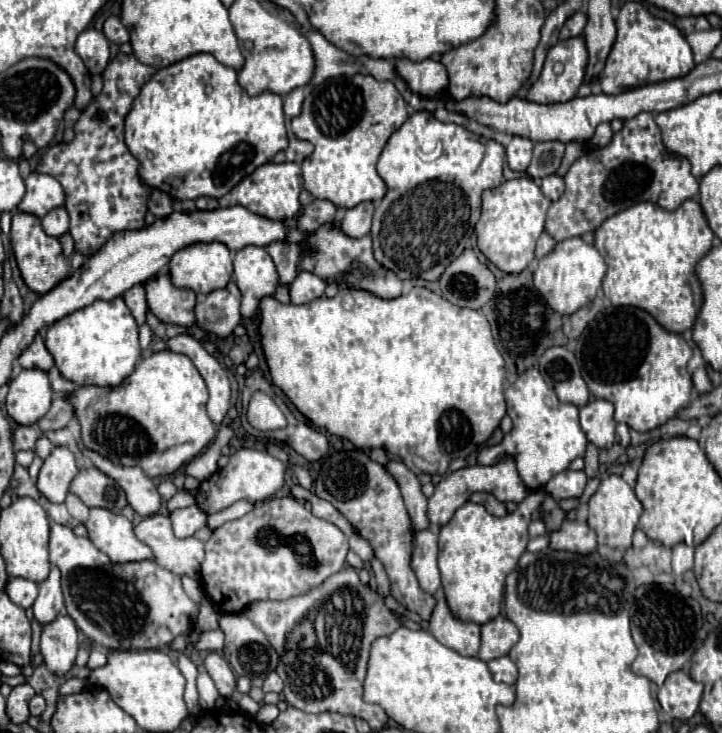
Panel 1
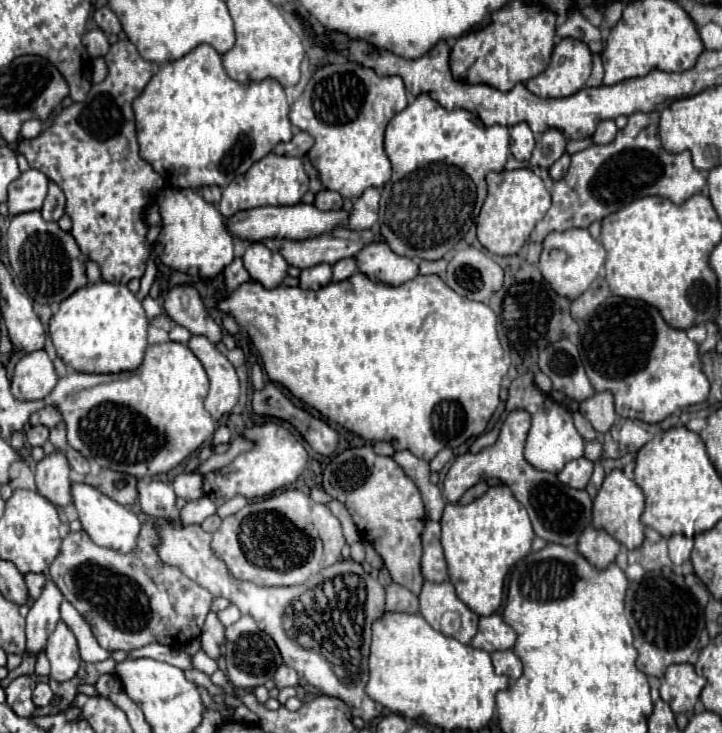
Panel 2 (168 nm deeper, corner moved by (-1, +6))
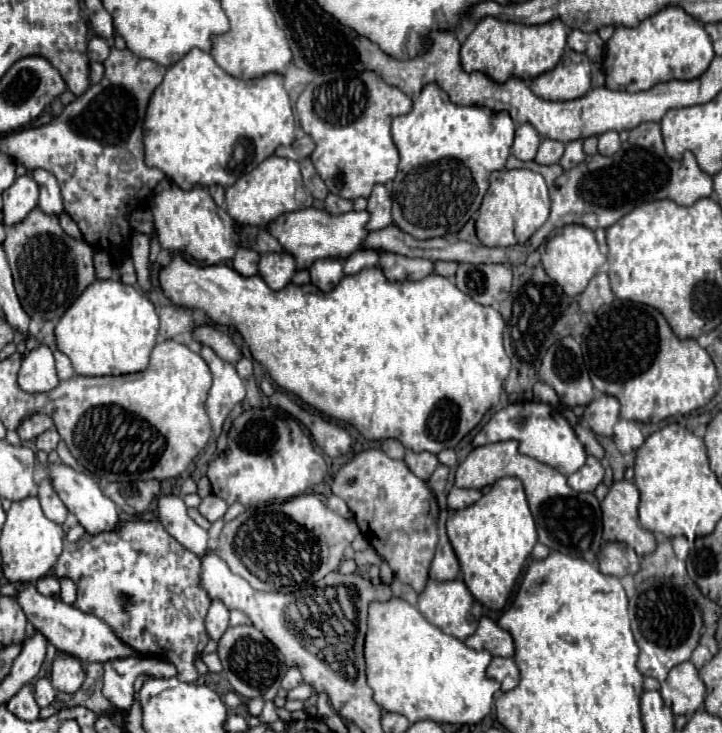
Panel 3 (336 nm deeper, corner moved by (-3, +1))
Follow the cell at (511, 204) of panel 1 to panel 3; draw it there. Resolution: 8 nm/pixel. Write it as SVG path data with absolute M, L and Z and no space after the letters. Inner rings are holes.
M502 169L490 175L490 187L476 219L476 235L486 247L510 247L526 243L550 215L550 197L544 177L530 169Z

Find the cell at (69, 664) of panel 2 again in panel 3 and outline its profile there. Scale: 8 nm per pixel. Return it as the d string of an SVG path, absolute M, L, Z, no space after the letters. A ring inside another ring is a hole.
M56 657L50 671L52 685L64 693L76 693L82 687L84 677L86 673L76 657Z

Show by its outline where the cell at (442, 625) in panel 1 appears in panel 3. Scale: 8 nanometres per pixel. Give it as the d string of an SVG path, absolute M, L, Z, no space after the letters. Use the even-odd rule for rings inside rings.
M428 579L424 591L418 597L418 609L430 623L434 623L442 631L446 631L448 635L454 635L458 639L466 639L468 635L472 635L482 617L482 605L474 599L474 595L466 587L466 583L460 579L452 579L452 581Z

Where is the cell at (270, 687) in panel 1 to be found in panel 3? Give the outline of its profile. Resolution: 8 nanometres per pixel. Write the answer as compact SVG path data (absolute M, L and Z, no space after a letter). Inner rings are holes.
M290 667L288 671L286 671L286 675L284 675L284 679L282 679L282 689L286 689L286 691L290 691L290 689L294 689L294 687L298 687L302 683L302 673L298 671L298 667Z

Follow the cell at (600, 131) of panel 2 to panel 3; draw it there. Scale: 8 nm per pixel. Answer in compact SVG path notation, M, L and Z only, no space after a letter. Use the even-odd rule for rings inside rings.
M606 131L598 137L598 153L600 155L614 155L620 149L620 137L616 131Z

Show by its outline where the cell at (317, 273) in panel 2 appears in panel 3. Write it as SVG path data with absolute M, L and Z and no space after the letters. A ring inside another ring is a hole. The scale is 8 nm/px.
M320 259L310 267L310 275L320 291L332 291L344 277L344 267L338 259Z

